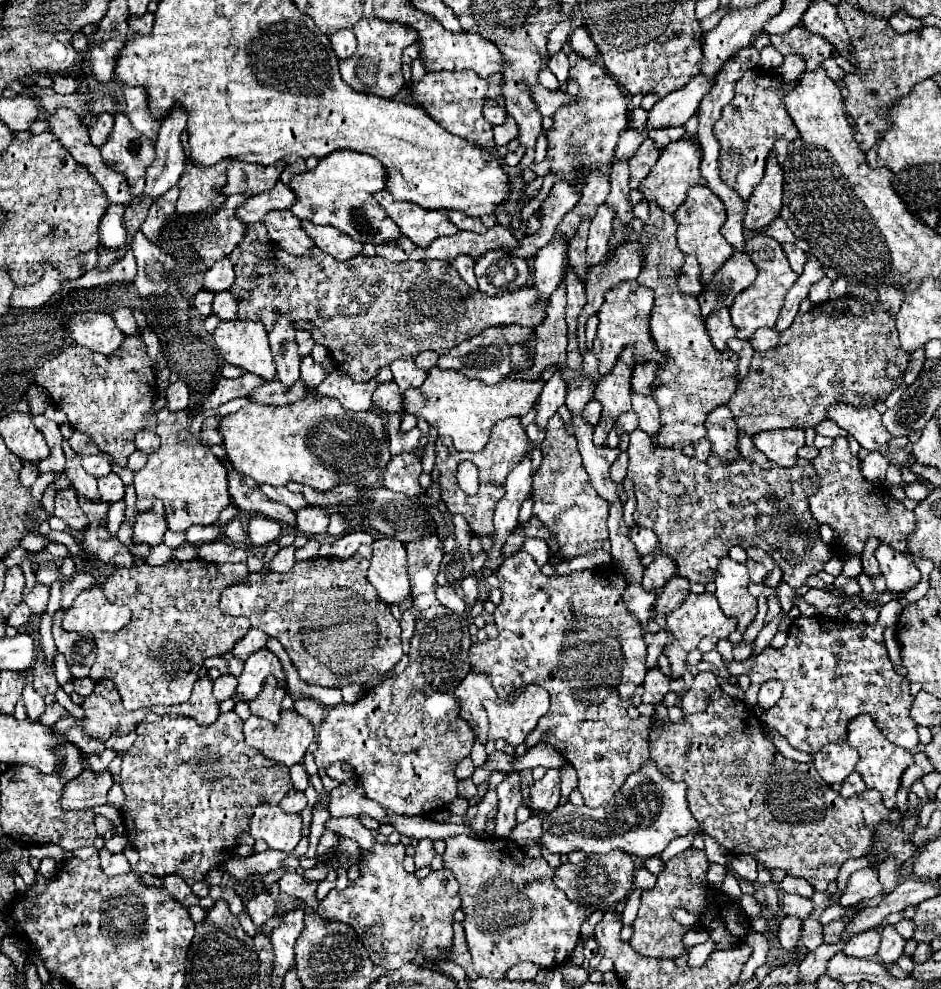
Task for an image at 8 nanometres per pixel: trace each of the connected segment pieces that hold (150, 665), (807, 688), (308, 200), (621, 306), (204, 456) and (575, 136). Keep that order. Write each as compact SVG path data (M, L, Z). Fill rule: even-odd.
M202 559L192 561L168 561L160 567L138 563L130 569L116 569L104 583L104 595L116 605L128 605L132 609L132 621L122 633L98 633L94 635L98 657L92 665L90 677L94 681L112 679L122 695L128 711L154 707L154 705L178 705L186 703L192 693L192 685L198 679L198 671L206 657L216 657L234 647L248 629L250 621L244 617L230 617L218 609L218 597L222 589L248 577L246 563L206 563Z
M820 613L812 617L800 615L798 619L792 619L788 627L788 641L782 649L766 647L758 657L750 657L742 663L734 661L726 665L730 667L732 675L748 675L750 678L750 686L745 692L745 703L749 703L749 698L753 698L760 685L767 680L778 679L784 683L784 697L780 703L776 703L772 709L766 711L764 723L768 727L778 729L798 751L806 751L814 755L828 743L845 741L848 723L860 713L868 713L874 725L884 733L888 741L910 751L916 749L920 743L916 733L916 723L910 717L910 705L914 697L910 693L910 681L894 671L884 647L882 633L884 629L878 623L870 625L866 621L852 623L848 619L828 619Z
M338 151L330 157L324 157L316 169L294 175L288 183L294 191L296 201L290 211L298 219L308 219L318 225L332 225L354 241L360 243L384 243L390 239L398 239L402 233L396 225L386 217L386 211L372 197L376 191L384 189L384 169L374 161L374 157L366 157L360 153Z
M620 281L604 295L604 305L598 311L598 333L594 339L594 355L598 359L598 373L606 375L614 361L618 359L618 353L626 347L634 347L634 359L636 361L656 361L662 363L662 353L658 353L652 337L650 337L650 309L652 309L652 291L642 287L638 281Z
M246 397L236 398L218 409L205 410L196 417L188 417L186 411L170 413L162 409L156 414L156 433L162 439L162 445L156 453L148 457L144 469L134 473L134 489L138 495L136 513L148 511L154 501L164 503L164 513L168 521L168 529L178 533L186 531L190 525L212 525L218 521L220 511L232 501L228 493L226 467L214 457L212 449L200 443L200 427L208 416L224 417L248 405Z
M578 59L570 69L570 81L576 81L580 91L574 103L562 105L552 115L552 129L546 133L548 139L548 157L552 159L550 173L556 175L556 181L566 181L582 193L580 201L564 215L556 227L556 235L570 241L576 235L578 225L584 219L592 219L596 209L606 201L610 191L610 163L618 147L618 137L628 129L628 103L618 83L608 75L608 71L590 59Z

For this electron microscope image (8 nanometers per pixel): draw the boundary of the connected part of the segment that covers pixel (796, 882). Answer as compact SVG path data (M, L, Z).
M788 875L782 883L782 891L784 893L798 893L798 895L802 895L802 897L810 897L812 895L812 885L806 881L806 879L802 879L802 877L792 877L792 875Z

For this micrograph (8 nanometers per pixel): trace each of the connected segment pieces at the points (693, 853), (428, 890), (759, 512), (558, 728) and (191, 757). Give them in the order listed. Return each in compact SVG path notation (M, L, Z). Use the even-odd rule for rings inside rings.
M688 849L684 853L678 853L672 857L664 871L658 875L658 883L642 893L640 911L634 921L634 935L630 939L630 945L634 945L634 951L648 955L648 957L680 957L684 951L682 935L688 931L680 923L676 923L670 915L674 907L686 907L690 913L696 913L700 919L702 929L710 933L710 937L718 943L718 949L728 949L744 941L744 937L750 931L748 919L744 917L744 911L738 909L736 903L732 903L728 897L714 893L712 889L704 887L702 881L706 879L708 859L702 849Z
M376 843L374 851L364 851L362 855L360 879L348 883L344 891L332 889L316 909L316 913L328 921L354 927L372 963L384 969L398 969L414 961L416 953L424 953L430 963L446 959L452 947L452 915L460 909L458 881L450 869L430 871L428 877L416 879L412 873L404 871L402 861L402 843Z
M640 429L630 433L628 455L630 465L626 477L632 479L638 501L634 521L638 527L648 527L658 535L662 553L676 561L680 577L686 577L690 583L706 585L714 581L720 559L726 557L728 549L734 545L740 545L742 549L760 547L780 567L806 567L806 577L820 573L834 555L832 547L820 539L820 525L810 513L808 497L818 491L818 473L806 459L798 459L792 467L780 467L754 451L750 457L738 455L734 461L722 461L720 457L710 455L700 463L686 457L682 451L654 449L654 445L650 445L650 435Z
M521 550L510 555L498 569L502 601L496 607L498 637L486 639L470 647L472 671L490 677L490 683L500 699L510 699L522 685L540 685L550 693L550 709L539 719L536 728L526 737L526 747L538 741L550 743L576 769L578 789L588 807L600 807L614 797L624 785L626 777L640 769L648 753L650 719L630 719L628 707L636 687L646 675L646 643L642 627L630 617L622 605L622 591L626 581L612 569L584 569L570 575L544 575L528 553Z
M230 711L230 713L222 713L212 725L198 725L194 719L190 717L182 717L182 715L154 715L148 713L146 719L136 727L136 741L130 747L130 751L126 751L126 755L122 757L122 771L120 771L120 779L122 779L122 791L126 795L124 805L122 805L122 821L124 821L124 829L128 835L128 841L138 849L140 861L138 865L132 869L136 875L154 875L154 877L166 877L166 875L180 875L188 885L194 885L196 881L202 881L208 871L224 865L228 859L234 857L234 849L236 849L236 839L240 833L248 831L250 827L250 819L254 815L254 809L262 803L274 803L278 805L280 799L290 791L292 787L292 779L290 779L290 771L286 769L286 765L278 765L276 761L268 761L266 757L262 757L262 753L258 753L256 749L248 747L242 735L242 719Z

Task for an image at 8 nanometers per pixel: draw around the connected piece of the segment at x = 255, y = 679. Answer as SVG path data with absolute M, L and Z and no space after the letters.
M260 649L258 653L250 655L248 661L244 663L244 671L238 677L236 697L254 699L254 695L260 693L262 683L264 683L264 679L268 675L276 677L276 681L280 685L284 685L284 689L288 689L288 685L286 685L286 673L284 673L284 667L282 667L280 659L270 649Z

